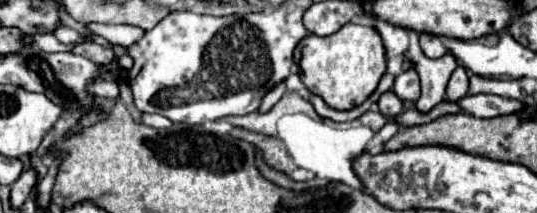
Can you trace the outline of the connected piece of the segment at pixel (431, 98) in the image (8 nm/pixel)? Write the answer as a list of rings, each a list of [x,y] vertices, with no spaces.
[[[408,31],[408,39],[410,43],[404,57],[414,65],[422,83],[422,95],[416,101],[416,109],[426,113],[434,105],[438,105],[438,101],[444,99],[450,73],[456,69],[456,59],[450,53],[446,53],[440,59],[428,59],[418,45],[418,33]]]

